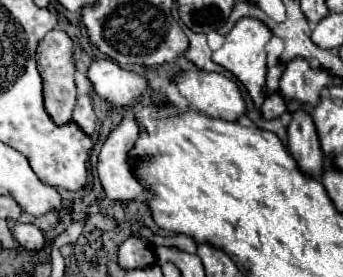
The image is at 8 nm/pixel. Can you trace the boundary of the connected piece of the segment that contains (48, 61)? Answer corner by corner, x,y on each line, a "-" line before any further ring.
60,29
50,31
40,41
36,59
38,59
38,71
44,81
44,109
56,125
66,125
72,119
72,109
74,109
74,103
78,97
76,85
74,85
76,67
74,67
74,59
72,59
72,39

